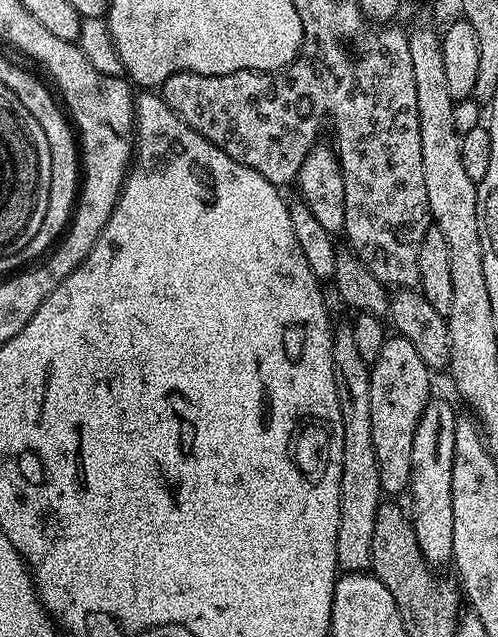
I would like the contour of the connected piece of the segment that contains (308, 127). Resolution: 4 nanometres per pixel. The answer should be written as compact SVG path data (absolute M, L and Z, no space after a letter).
M382 26L372 32L374 42L366 45L358 45L356 48L356 57L351 60L350 57L344 56L340 60L340 68L332 69L330 65L322 65L316 76L316 80L305 80L302 76L296 76L292 79L278 76L273 78L269 72L235 72L225 76L203 76L197 72L175 72L162 85L162 95L169 106L183 118L186 123L198 134L202 134L214 146L218 146L230 158L242 162L242 166L250 166L250 170L258 170L262 178L266 178L270 183L277 186L291 185L300 173L302 162L306 162L306 154L321 139L320 127L324 124L327 116L332 116L332 132L336 135L334 147L336 155L340 157L340 165L344 171L344 181L346 182L346 237L348 236L347 247L355 252L357 258L368 267L370 274L378 278L381 284L385 286L395 286L401 288L416 288L420 283L418 274L418 250L426 230L432 224L432 215L430 206L426 198L426 178L422 178L422 134L418 126L418 93L414 87L414 65L410 59L410 42L408 41L408 32L405 29L392 28L396 26Z

